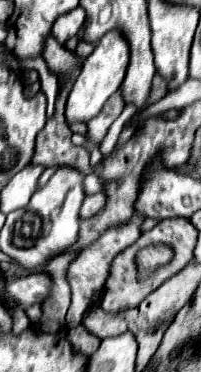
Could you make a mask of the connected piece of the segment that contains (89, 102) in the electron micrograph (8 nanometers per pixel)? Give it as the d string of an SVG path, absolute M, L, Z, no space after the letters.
M111 30L95 44L95 50L83 60L83 68L67 98L67 106L65 106L67 120L69 122L89 122L91 118L95 118L101 112L103 104L109 100L109 96L121 86L127 64L129 64L129 44L121 30Z

